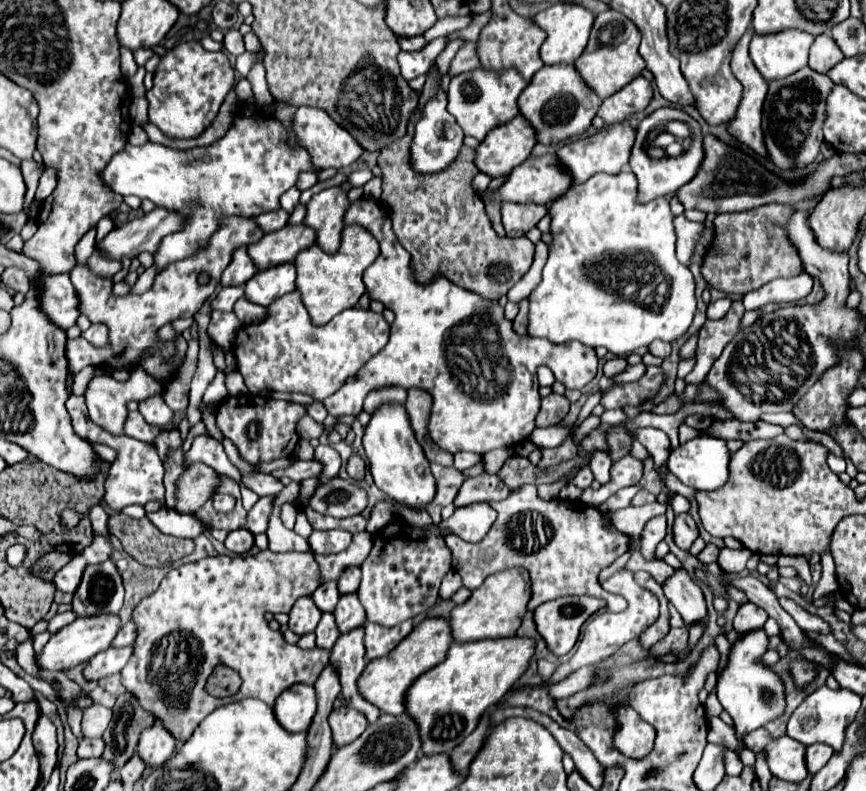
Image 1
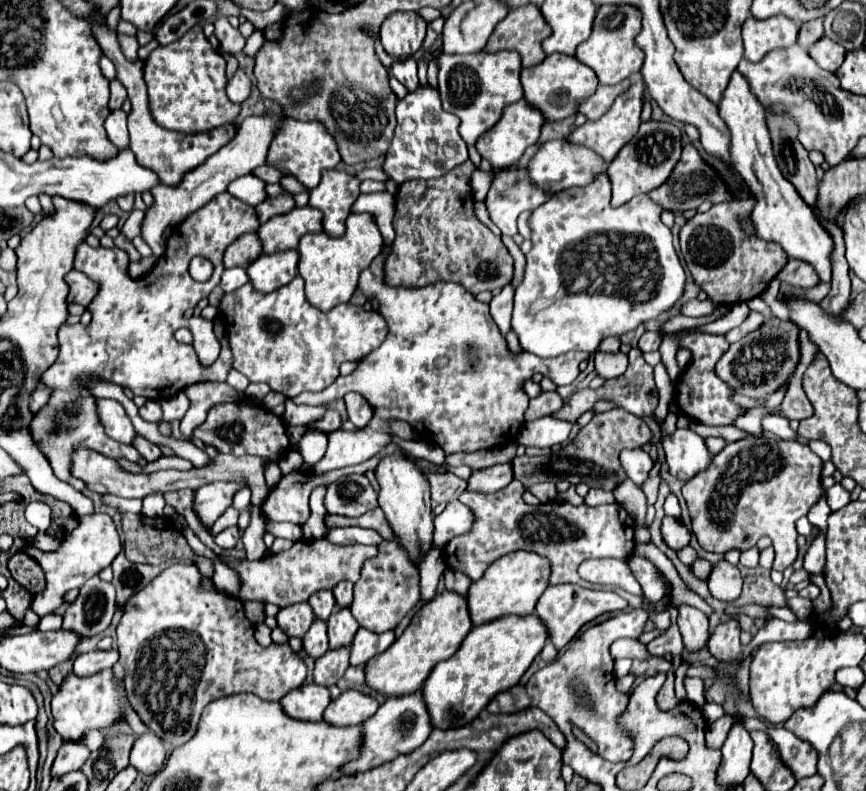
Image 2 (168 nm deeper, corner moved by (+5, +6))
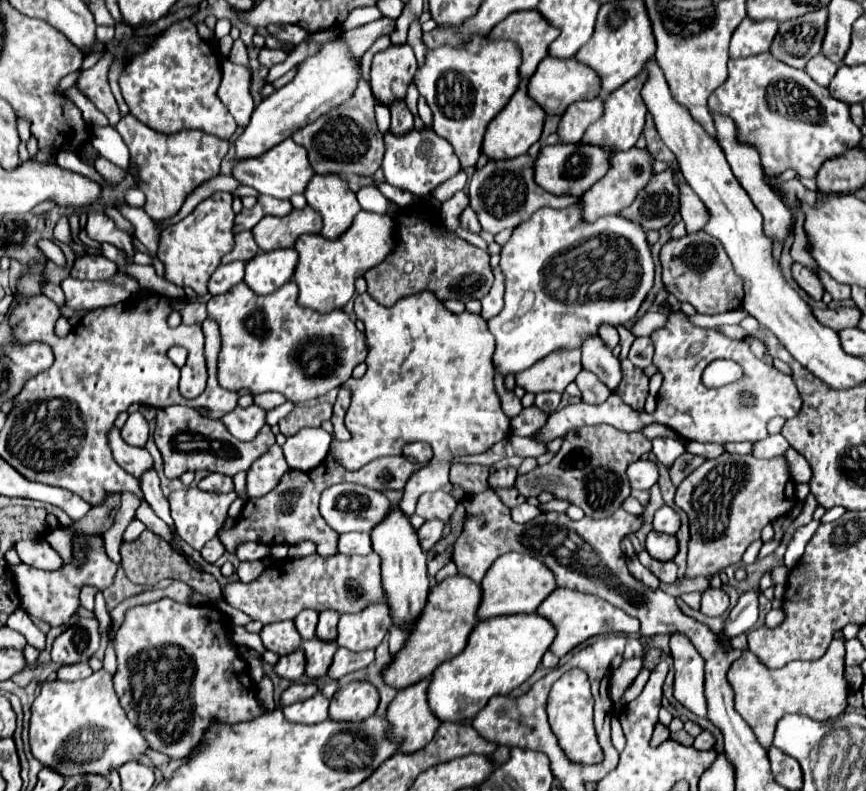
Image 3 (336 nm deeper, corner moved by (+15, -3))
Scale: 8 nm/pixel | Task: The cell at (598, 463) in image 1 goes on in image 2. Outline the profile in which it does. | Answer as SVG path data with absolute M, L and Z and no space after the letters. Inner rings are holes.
M626 479L624 483L618 485L618 489L614 489L614 497L616 501L634 517L634 521L644 527L644 515L646 515L646 495L644 491L630 483L630 479Z

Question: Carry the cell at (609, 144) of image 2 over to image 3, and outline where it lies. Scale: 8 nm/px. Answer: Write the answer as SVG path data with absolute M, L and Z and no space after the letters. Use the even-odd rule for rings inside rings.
M646 72L628 80L628 84L624 84L624 88L618 88L616 92L608 94L608 98L604 100L604 116L600 120L596 120L586 130L586 134L582 136L580 142L582 144L594 144L608 154L632 148L636 144L638 136L642 134L644 120L646 120L646 104L642 102L642 96L640 96L640 90L642 90L644 82L646 82Z

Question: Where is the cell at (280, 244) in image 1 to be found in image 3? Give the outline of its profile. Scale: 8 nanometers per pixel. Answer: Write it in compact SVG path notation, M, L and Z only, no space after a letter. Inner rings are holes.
M310 206L302 210L292 210L284 218L264 216L254 228L254 240L262 252L270 252L276 248L292 248L298 236L302 234L318 234L322 228L320 214Z

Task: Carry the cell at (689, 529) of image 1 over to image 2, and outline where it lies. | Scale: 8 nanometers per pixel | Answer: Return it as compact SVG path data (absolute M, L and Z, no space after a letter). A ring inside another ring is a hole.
M664 517L664 519L662 519L660 533L662 533L664 543L666 543L670 549L674 549L674 551L684 549L684 547L688 545L690 537L692 537L690 531L688 531L678 519L674 519L674 517Z

